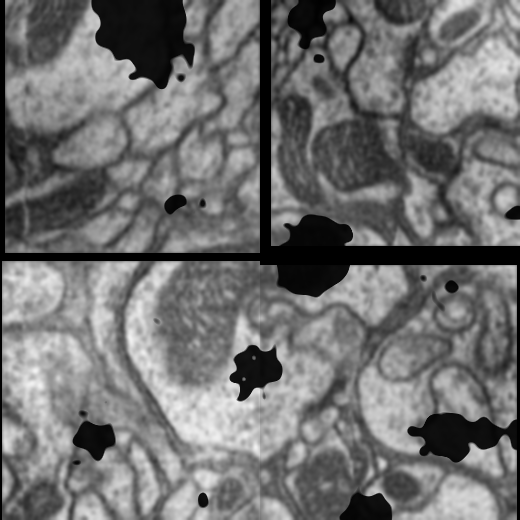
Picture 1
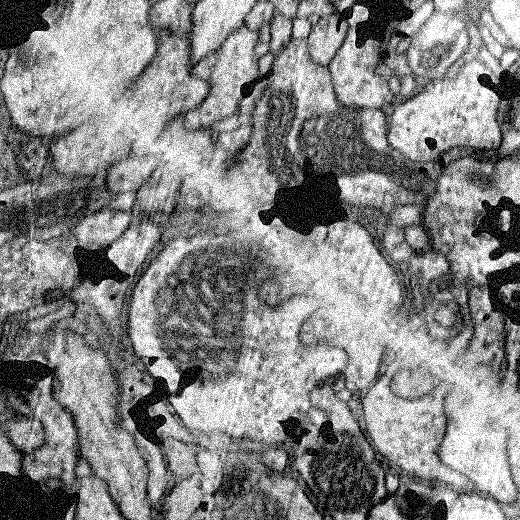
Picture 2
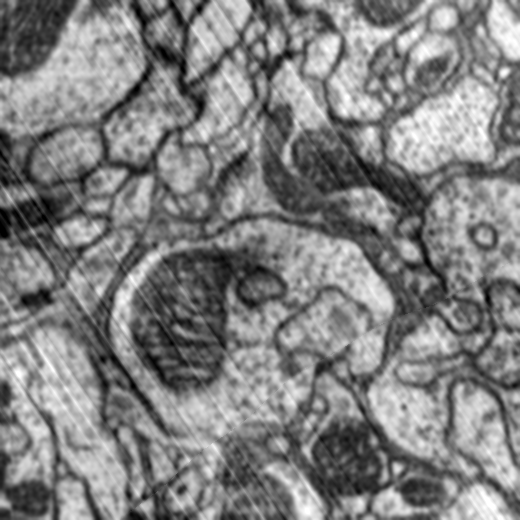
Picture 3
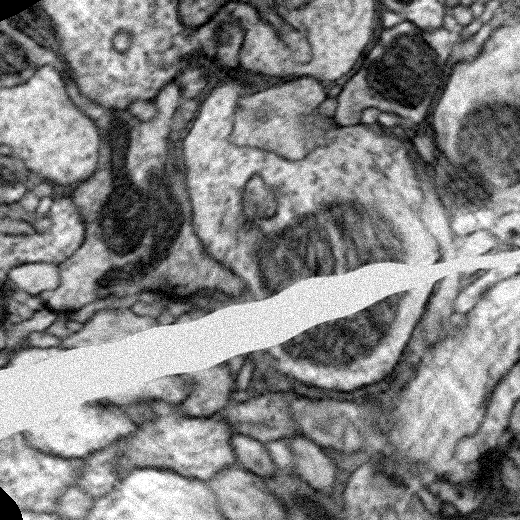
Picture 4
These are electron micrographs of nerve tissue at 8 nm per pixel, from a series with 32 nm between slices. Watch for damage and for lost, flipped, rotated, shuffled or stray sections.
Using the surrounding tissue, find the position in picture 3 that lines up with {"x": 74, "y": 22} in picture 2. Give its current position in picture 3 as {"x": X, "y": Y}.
{"x": 71, "y": 35}

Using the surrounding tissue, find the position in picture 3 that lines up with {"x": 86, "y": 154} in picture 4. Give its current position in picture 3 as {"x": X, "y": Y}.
{"x": 405, "y": 155}

